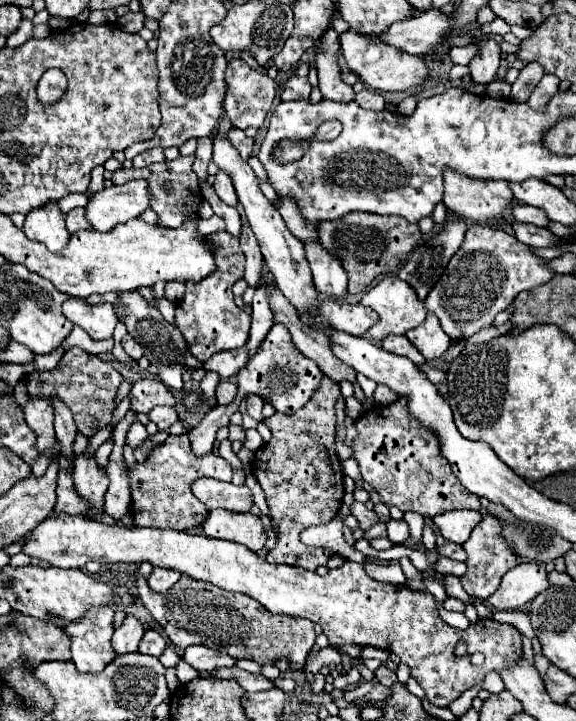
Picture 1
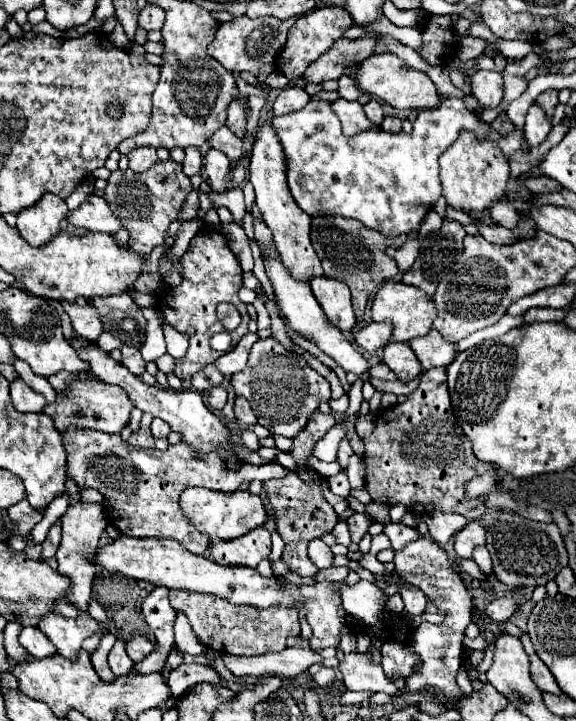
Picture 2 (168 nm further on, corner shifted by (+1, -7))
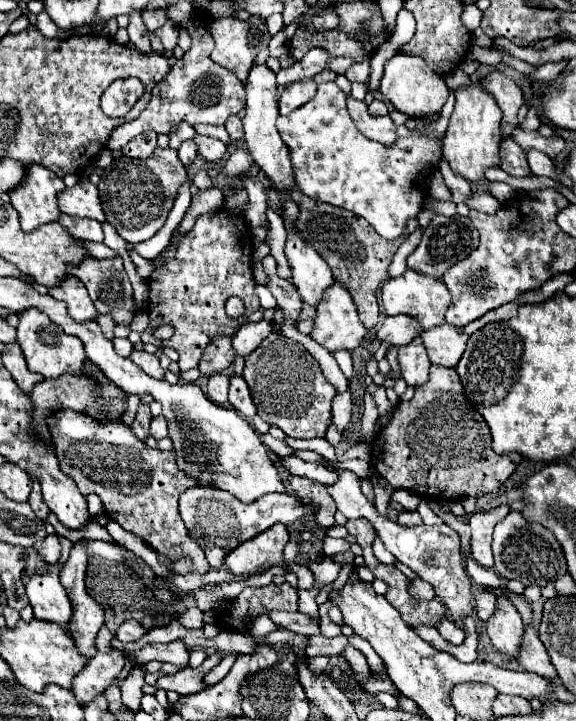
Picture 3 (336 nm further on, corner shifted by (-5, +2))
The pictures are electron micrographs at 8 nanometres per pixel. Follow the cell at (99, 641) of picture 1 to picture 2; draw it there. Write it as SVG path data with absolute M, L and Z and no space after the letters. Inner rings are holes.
M56 600L52 614L40 618L36 626L48 640L58 648L58 652L66 658L76 658L78 650L82 648L82 640L100 632L98 622L82 610L74 608L66 600Z

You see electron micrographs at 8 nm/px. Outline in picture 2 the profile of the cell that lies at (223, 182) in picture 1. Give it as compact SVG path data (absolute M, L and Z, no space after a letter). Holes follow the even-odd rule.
M210 148L210 150L204 152L204 172L206 172L208 180L210 180L212 190L214 192L224 192L226 190L226 182L230 178L228 176L230 160L222 152Z

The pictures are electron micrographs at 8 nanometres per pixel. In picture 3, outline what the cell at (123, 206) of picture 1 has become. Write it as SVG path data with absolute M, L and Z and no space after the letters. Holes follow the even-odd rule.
M90 181L76 183L72 189L64 189L64 193L60 193L58 205L60 205L60 211L66 215L88 217L100 223L106 217L100 197L98 197L98 187L92 185Z

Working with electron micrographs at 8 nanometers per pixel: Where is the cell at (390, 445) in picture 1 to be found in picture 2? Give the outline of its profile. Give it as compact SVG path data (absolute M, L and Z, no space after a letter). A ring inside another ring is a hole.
M434 368L434 370L424 370L418 388L406 398L406 402L396 404L394 408L384 410L378 420L376 428L370 436L364 440L366 452L364 452L364 462L366 462L366 490L370 492L374 502L382 504L404 504L410 512L456 512L456 514L466 514L468 510L476 508L482 504L482 498L468 498L466 494L466 482L486 474L490 470L496 470L498 480L502 480L502 472L498 472L496 466L480 462L474 452L472 452L472 442L466 438L464 430L458 426L458 420L454 418L452 404L450 404L450 394L446 386L446 368Z

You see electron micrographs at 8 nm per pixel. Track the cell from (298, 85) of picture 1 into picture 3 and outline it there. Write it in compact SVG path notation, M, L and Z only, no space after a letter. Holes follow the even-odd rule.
M296 81L296 83L288 85L280 95L280 115L288 115L290 111L308 103L314 95L316 95L314 81Z

